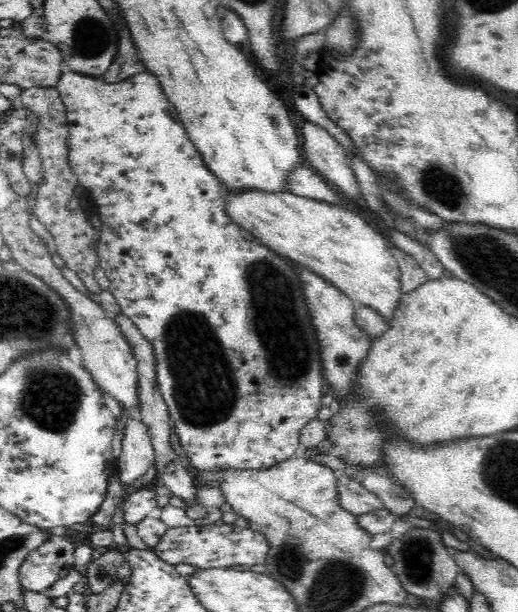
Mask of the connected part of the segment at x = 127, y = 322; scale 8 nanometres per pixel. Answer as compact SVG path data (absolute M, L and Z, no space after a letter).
M121 313L121 315L113 316L115 321L119 324L119 329L123 332L123 335L127 338L129 344L131 344L131 349L135 358L137 358L137 374L139 374L139 419L142 423L149 428L149 435L151 438L151 443L155 454L155 467L157 469L156 477L153 480L151 486L156 493L156 500L159 509L163 509L165 505L169 505L169 499L172 497L169 488L163 484L163 473L165 473L165 467L171 463L171 461L178 461L179 455L175 453L175 449L171 444L171 431L172 421L170 420L170 415L168 412L167 404L165 403L164 397L160 392L156 380L156 357L155 352L150 341L147 341L138 327L128 318L127 315Z

